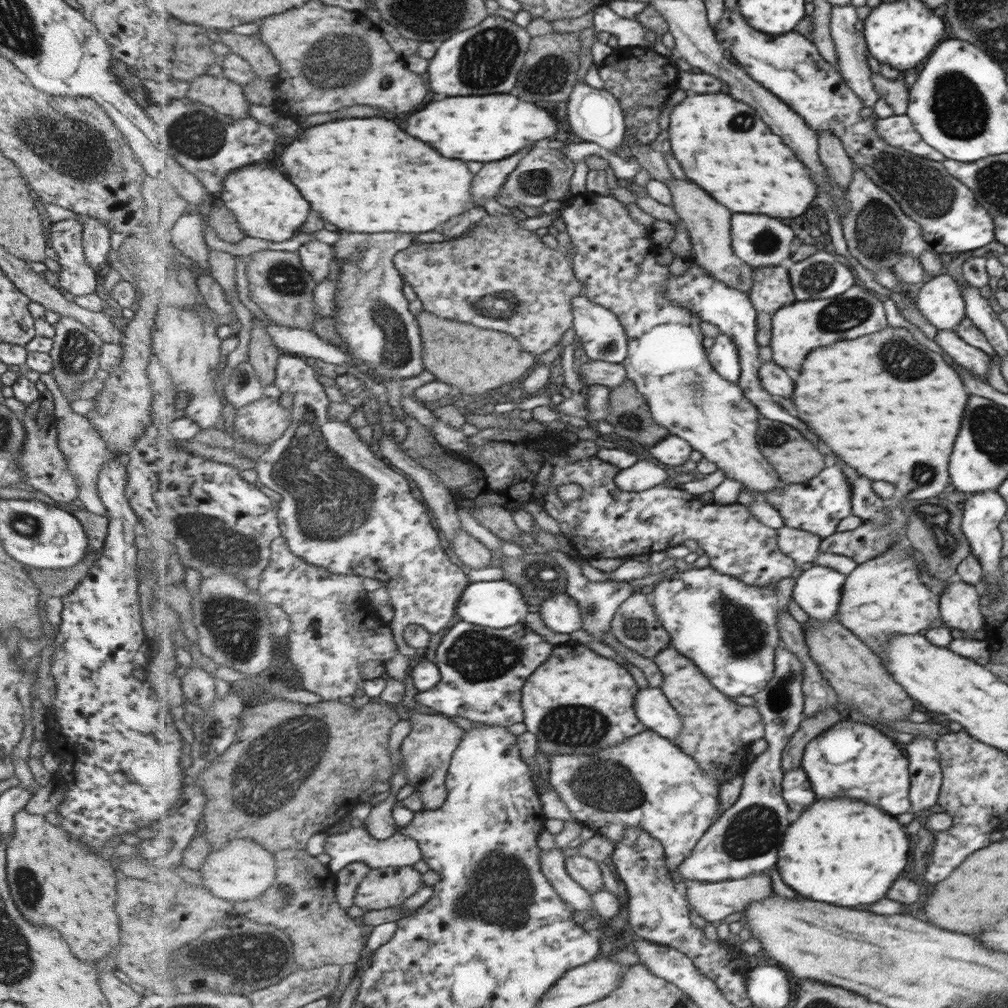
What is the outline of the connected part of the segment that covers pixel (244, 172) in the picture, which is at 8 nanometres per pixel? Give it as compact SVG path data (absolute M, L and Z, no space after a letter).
M244 166L224 179L221 199L236 216L246 236L271 242L285 242L299 233L309 218L311 206L301 196L297 186L285 178L275 166Z

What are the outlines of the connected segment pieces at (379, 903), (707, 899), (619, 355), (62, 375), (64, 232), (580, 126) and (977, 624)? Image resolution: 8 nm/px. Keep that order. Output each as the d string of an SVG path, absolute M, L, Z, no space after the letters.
M413 867L370 868L365 878L358 884L354 904L367 911L400 906L410 896L422 890L424 884L421 875L421 872L413 869Z
M754 874L744 879L709 882L701 880L685 880L685 894L691 909L697 912L705 921L718 925L724 918L735 914L735 912L743 912L751 902L757 900L765 900L769 896L775 894L773 890L773 882L767 874Z
M586 295L578 296L573 304L576 335L580 338L582 348L586 356L591 360L609 361L612 363L623 363L629 355L629 339L625 333L625 327L617 315L611 310L595 304Z
M61 317L53 326L52 347L48 352L51 359L51 371L49 371L60 391L70 403L73 398L72 392L83 382L95 379L95 372L98 369L98 354L101 350L101 339L91 332L86 325L79 323L69 317Z
M74 219L51 223L48 253L53 253L60 266L59 286L74 296L92 297L97 273L85 260L82 244L82 226Z
M577 81L567 101L567 110L570 128L578 137L594 142L603 154L615 153L618 148L622 148L627 130L626 117L622 104L613 93Z
M957 581L946 583L945 592L939 596L941 614L939 618L947 628L960 630L964 635L975 634L975 630L983 629L980 596L977 585Z

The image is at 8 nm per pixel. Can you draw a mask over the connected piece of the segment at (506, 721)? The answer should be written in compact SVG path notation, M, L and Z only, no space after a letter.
M459 620L444 635L436 648L435 664L440 670L441 680L432 689L417 692L411 704L433 708L449 717L459 715L473 722L509 729L513 724L524 722L522 688L531 674L553 654L554 647L525 623L509 628L489 628Z

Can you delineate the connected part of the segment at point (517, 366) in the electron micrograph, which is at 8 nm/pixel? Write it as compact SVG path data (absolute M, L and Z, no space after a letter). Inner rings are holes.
M425 310L416 316L423 338L424 358L427 356L427 370L431 370L437 380L457 386L465 394L485 394L521 379L523 375L538 365L538 356L526 352L515 340L505 332L483 330L473 324L463 324L455 320L443 320ZM515 340L515 342L513 342Z

